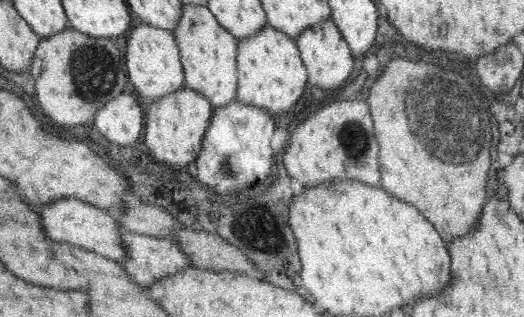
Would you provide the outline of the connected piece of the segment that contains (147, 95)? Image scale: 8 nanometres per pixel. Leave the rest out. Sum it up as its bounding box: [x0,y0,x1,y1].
[125,20,186,104]

